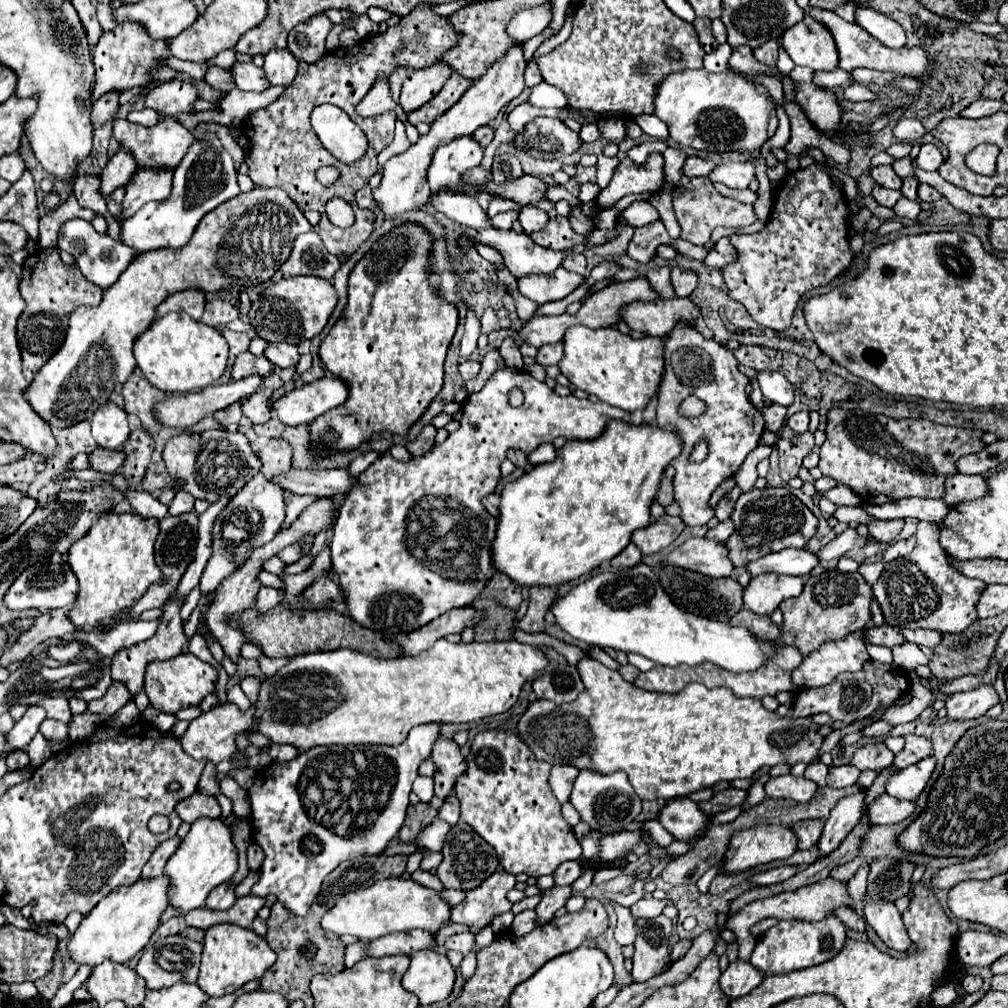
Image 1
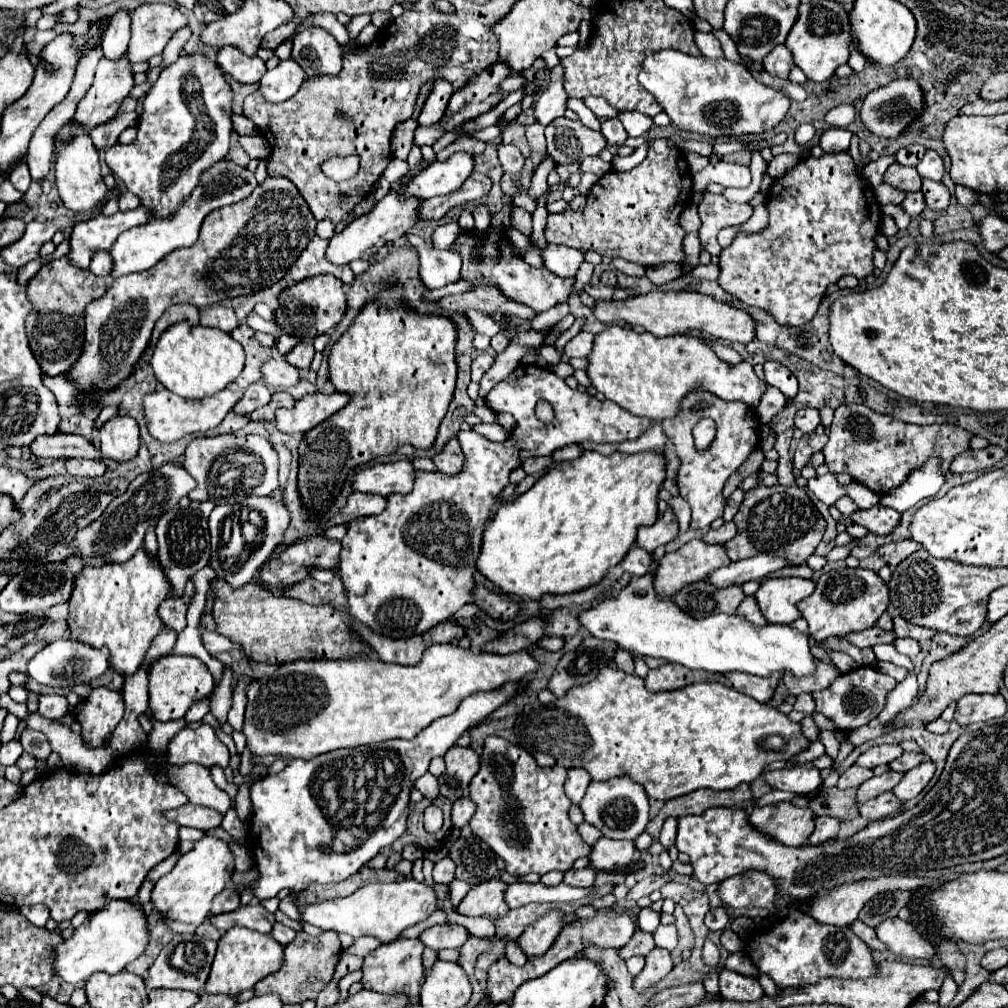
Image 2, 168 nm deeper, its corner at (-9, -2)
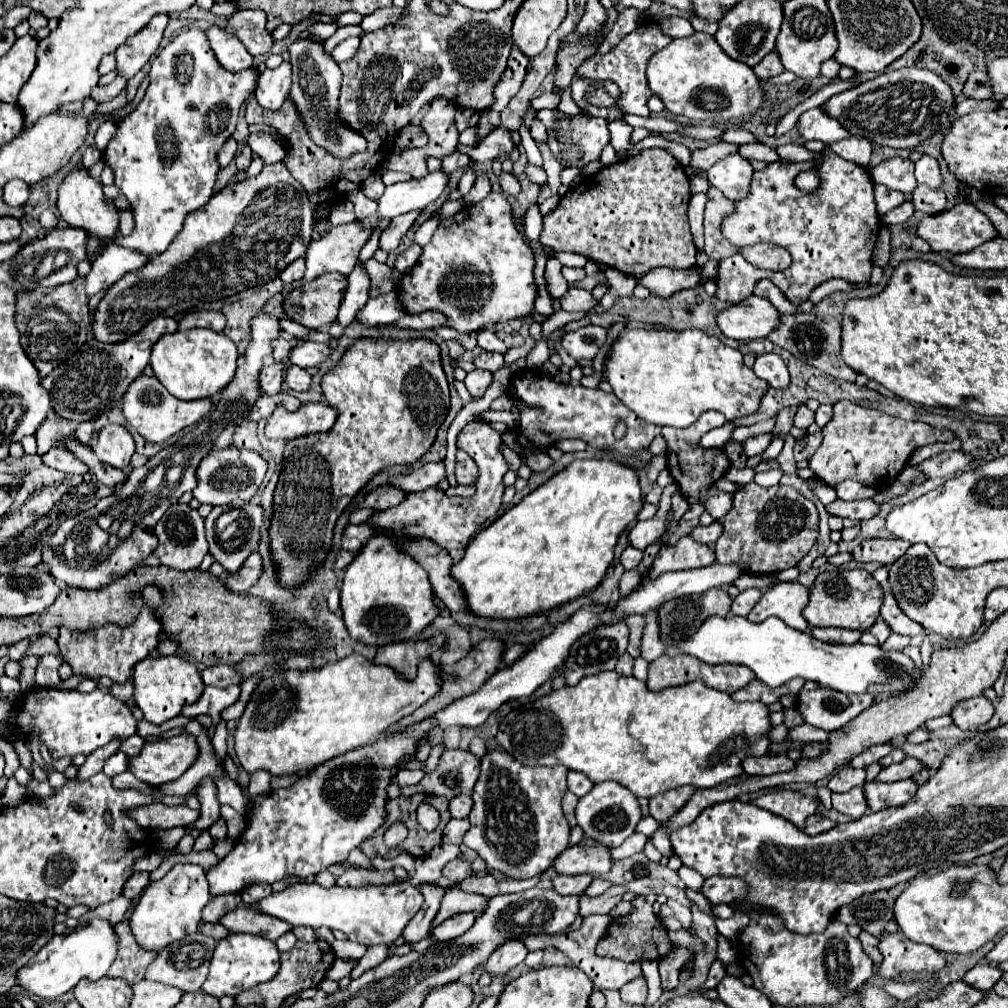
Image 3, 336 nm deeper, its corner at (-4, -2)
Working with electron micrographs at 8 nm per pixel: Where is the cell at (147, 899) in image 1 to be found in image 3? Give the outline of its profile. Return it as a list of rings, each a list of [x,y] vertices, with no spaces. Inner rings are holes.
[[[93,920],[85,926],[77,926],[67,934],[53,936],[29,962],[17,972],[19,984],[39,998],[59,998],[67,990],[73,990],[81,978],[99,980],[107,974],[117,958],[119,936],[109,920]]]

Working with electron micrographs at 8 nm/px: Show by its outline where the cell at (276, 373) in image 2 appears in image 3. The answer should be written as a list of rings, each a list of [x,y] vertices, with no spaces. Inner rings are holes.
[[[289,364],[285,368],[285,382],[283,384],[291,390],[307,390],[311,384],[311,376],[303,368]]]

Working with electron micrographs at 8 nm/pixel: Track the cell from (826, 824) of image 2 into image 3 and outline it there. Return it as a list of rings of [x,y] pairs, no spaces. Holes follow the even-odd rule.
[[[813,814],[813,816],[809,816],[807,822],[805,822],[805,834],[817,836],[817,834],[821,834],[821,832],[831,830],[833,826],[835,826],[835,824],[833,824],[829,818],[821,818],[819,814]]]

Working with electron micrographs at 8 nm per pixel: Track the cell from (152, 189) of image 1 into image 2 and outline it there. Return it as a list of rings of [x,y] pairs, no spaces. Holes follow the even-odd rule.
[[[138,206],[136,210],[116,212],[108,218],[92,218],[88,222],[78,222],[70,232],[70,252],[66,254],[66,258],[74,266],[88,270],[90,258],[98,250],[108,250],[124,230],[144,224],[148,222],[148,218],[150,214],[142,206]]]

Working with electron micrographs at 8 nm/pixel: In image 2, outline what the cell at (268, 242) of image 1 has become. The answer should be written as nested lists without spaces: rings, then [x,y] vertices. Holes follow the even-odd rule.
[[[268,176],[262,184],[254,188],[250,198],[244,198],[242,202],[236,202],[234,206],[222,206],[222,210],[214,210],[214,214],[208,214],[202,222],[200,238],[194,246],[174,250],[174,254],[168,254],[166,258],[162,258],[162,262],[158,262],[150,270],[136,272],[136,274],[114,280],[114,284],[106,290],[102,298],[86,306],[86,342],[84,342],[80,358],[68,372],[68,376],[82,390],[80,392],[82,400],[92,402],[94,398],[94,392],[90,392],[92,388],[98,390],[98,394],[102,394],[122,384],[130,376],[134,364],[140,360],[142,352],[146,350],[150,342],[150,334],[152,334],[156,320],[170,306],[186,302],[196,308],[204,308],[204,306],[220,304],[236,296],[252,294],[256,290],[268,288],[276,284],[278,280],[282,280],[286,272],[290,270],[290,266],[298,260],[300,252],[308,246],[310,238],[314,238],[314,226],[316,226],[316,218],[312,216],[298,188],[286,178]]]

